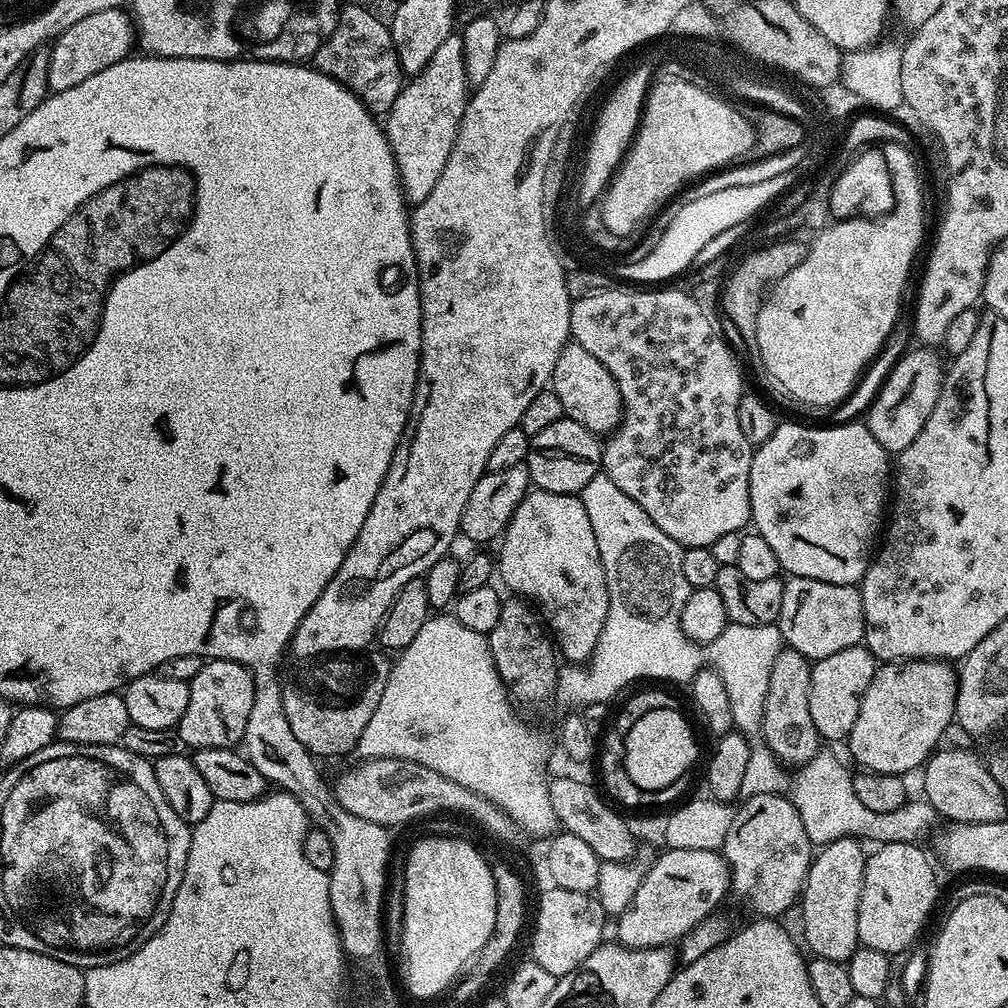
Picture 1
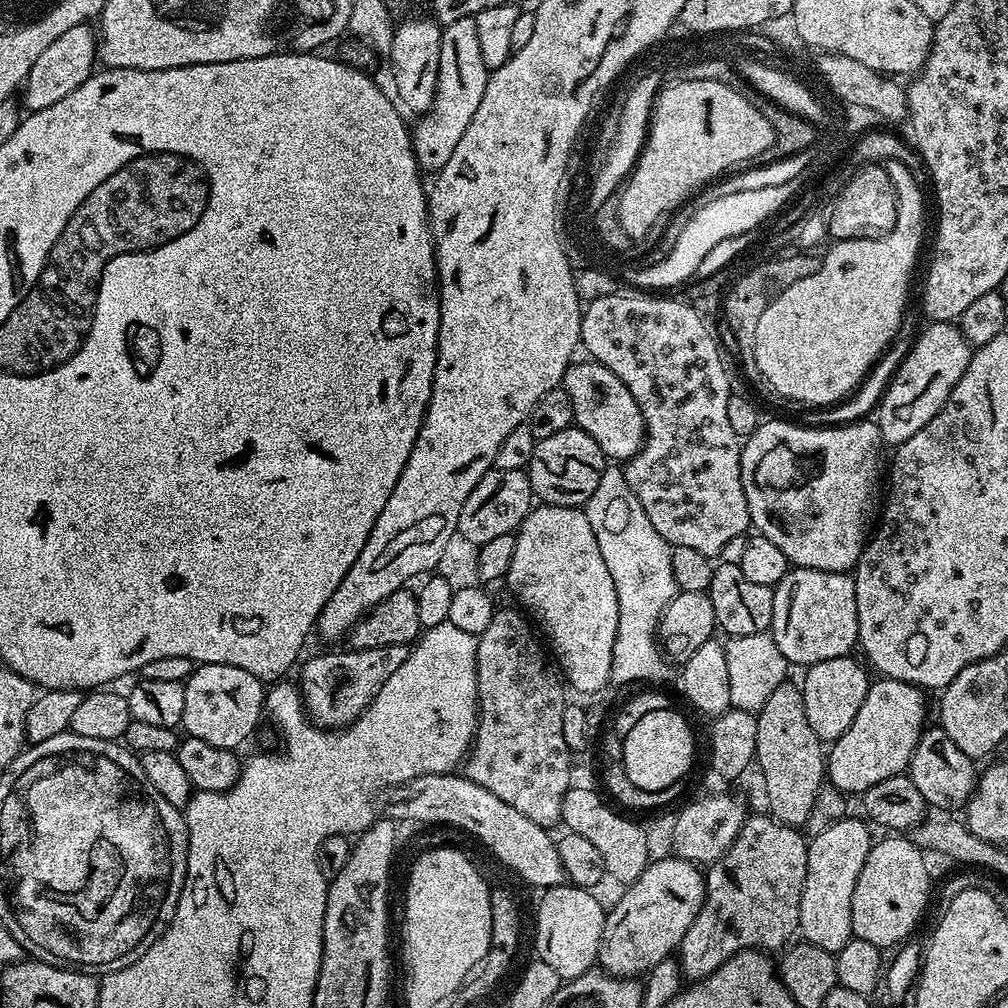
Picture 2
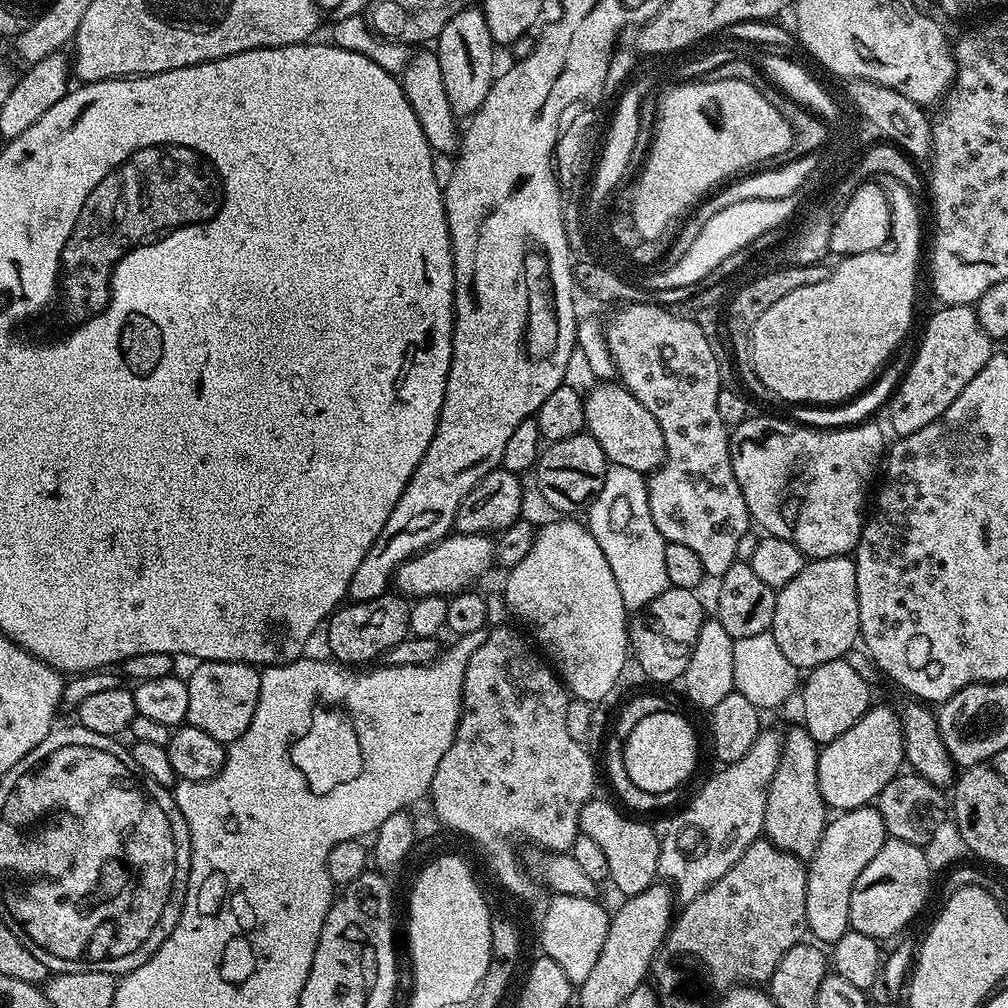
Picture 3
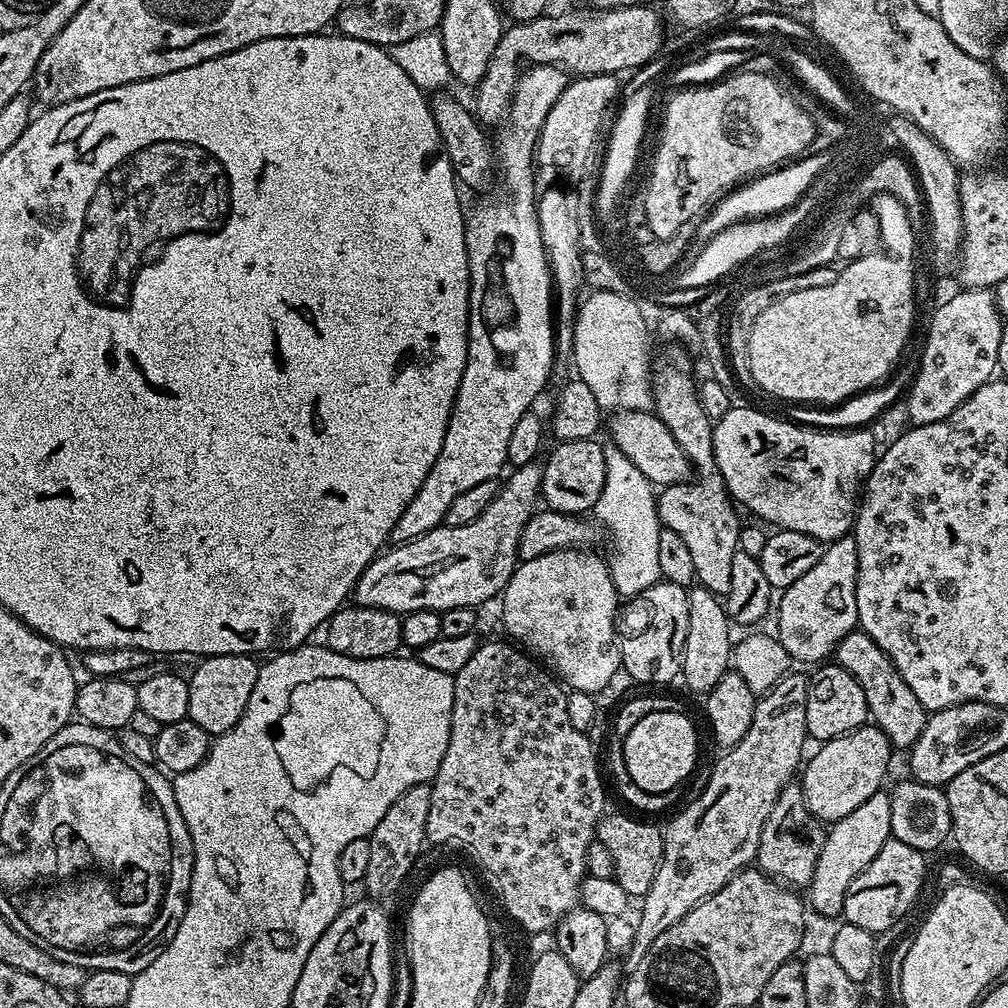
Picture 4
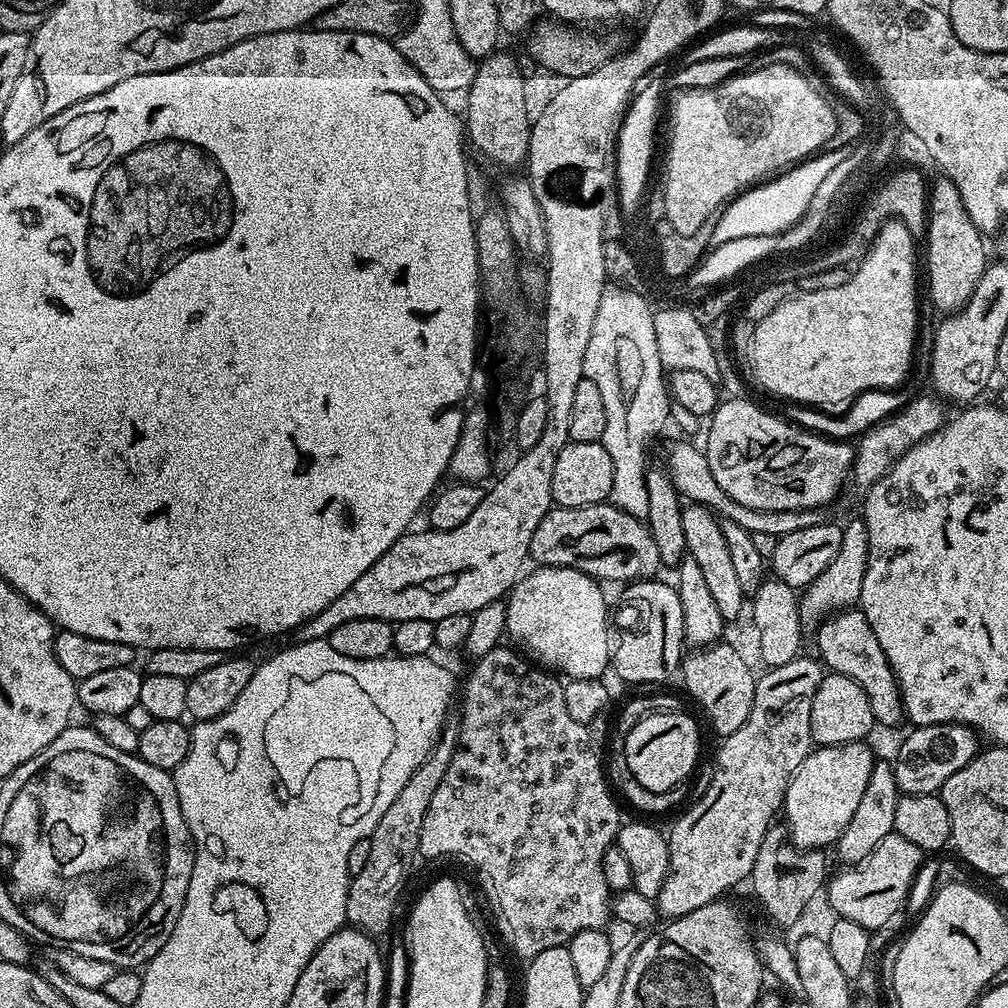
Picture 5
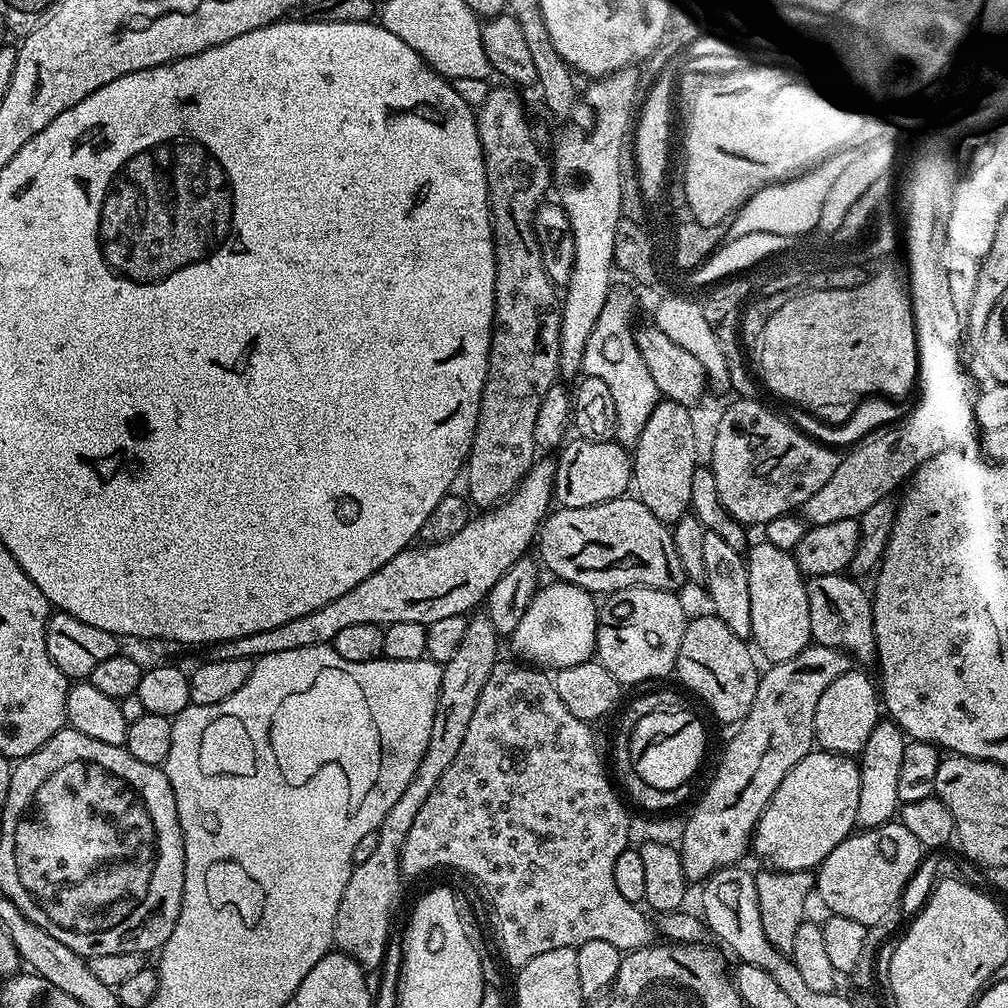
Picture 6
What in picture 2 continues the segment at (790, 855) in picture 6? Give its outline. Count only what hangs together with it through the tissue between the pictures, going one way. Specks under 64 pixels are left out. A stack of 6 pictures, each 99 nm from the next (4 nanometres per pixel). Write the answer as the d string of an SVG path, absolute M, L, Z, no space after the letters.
M880 678L869 683L868 693L854 717L854 722L850 722L850 730L842 734L827 749L826 752L826 776L831 785L840 792L845 794L863 794L870 790L878 782L886 782L886 778L894 778L901 774L907 773L908 764L912 761L914 750L920 741L920 735L924 733L926 721L924 715L927 714L928 708L924 705L925 693L917 688L915 684L907 684L901 680L889 680Z

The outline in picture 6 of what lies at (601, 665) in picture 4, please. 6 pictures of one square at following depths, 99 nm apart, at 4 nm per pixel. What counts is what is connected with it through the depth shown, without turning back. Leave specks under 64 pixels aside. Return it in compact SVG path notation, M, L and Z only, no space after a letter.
M563 582L551 583L545 583L536 593L522 620L510 635L510 642L513 650L521 656L517 656L521 661L548 670L559 670L593 659L598 604L592 601L595 600L593 593L587 592L585 588Z

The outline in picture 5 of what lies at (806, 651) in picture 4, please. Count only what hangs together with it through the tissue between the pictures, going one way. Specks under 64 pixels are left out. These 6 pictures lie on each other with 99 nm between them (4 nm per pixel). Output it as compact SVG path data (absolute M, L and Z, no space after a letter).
M856 518L843 525L842 546L838 546L838 554L814 582L803 589L799 597L800 622L808 630L816 630L828 619L830 614L843 612L859 605L862 594L862 578L866 578L866 562L868 561L868 534L863 518Z

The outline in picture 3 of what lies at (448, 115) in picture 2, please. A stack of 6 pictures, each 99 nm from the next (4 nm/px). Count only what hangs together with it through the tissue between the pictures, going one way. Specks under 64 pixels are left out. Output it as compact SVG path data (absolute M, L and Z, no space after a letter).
M473 6L462 10L462 14L450 18L442 30L440 39L435 41L434 51L438 62L442 66L442 82L446 82L446 98L450 98L450 106L456 111L457 117L470 118L482 106L486 94L490 94L492 82L497 75L496 56L494 45L490 38L490 26L486 24L486 18L479 7Z

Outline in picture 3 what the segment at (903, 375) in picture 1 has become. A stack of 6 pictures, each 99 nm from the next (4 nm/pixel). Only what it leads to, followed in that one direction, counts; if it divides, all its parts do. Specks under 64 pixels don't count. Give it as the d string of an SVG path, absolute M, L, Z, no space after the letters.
M950 304L937 309L924 328L920 348L918 344L911 364L886 404L887 427L892 427L897 437L909 436L922 430L922 426L930 426L930 422L942 415L946 406L966 390L966 382L986 366L994 351L994 341L980 328L975 307Z

